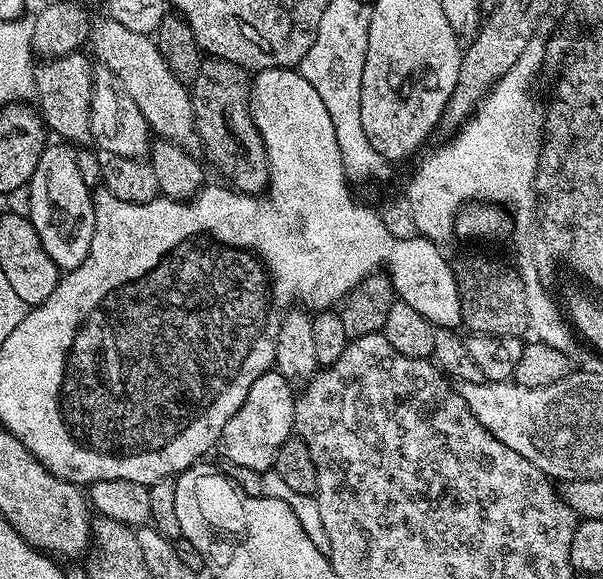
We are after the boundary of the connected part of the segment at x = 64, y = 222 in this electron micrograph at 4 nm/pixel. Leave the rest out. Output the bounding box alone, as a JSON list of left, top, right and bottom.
[26,142,95,270]

